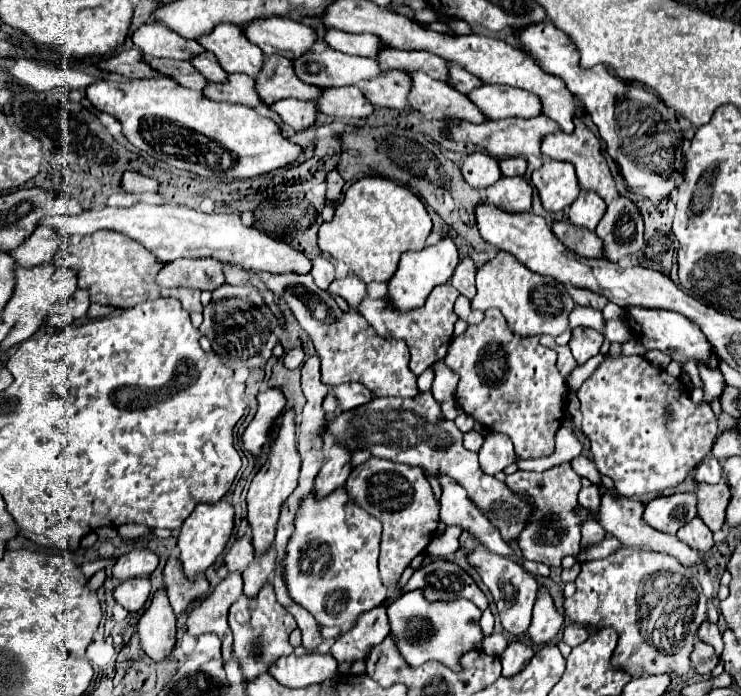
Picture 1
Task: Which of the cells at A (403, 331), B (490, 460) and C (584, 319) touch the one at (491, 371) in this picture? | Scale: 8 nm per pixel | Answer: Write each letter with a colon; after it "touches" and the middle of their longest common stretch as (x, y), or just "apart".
A: touches (446, 350)
B: touches (508, 437)
C: apart

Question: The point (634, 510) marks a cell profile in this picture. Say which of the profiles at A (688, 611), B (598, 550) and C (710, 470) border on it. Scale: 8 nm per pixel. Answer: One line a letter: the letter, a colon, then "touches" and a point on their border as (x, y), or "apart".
A: touches (659, 551)
B: touches (617, 539)
C: apart

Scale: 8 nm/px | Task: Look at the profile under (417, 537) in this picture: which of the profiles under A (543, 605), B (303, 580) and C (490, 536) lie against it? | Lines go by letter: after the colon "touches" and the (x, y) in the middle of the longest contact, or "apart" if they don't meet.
A: apart
B: touches (380, 534)
C: touches (439, 512)

